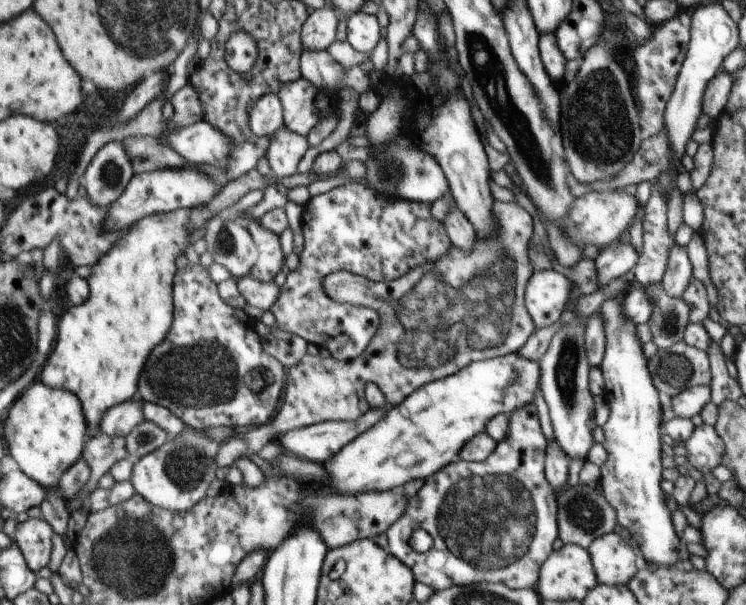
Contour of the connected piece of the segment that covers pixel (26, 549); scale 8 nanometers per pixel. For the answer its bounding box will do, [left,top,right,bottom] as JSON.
[12,517,54,573]

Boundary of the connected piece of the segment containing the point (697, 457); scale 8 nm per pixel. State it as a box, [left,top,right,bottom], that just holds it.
[685,426,725,495]

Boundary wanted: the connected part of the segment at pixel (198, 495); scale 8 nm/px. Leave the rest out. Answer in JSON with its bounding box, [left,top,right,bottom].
[131,428,219,512]

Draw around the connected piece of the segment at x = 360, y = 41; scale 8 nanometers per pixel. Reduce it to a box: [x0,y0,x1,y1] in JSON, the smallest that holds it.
[347,11,383,52]

